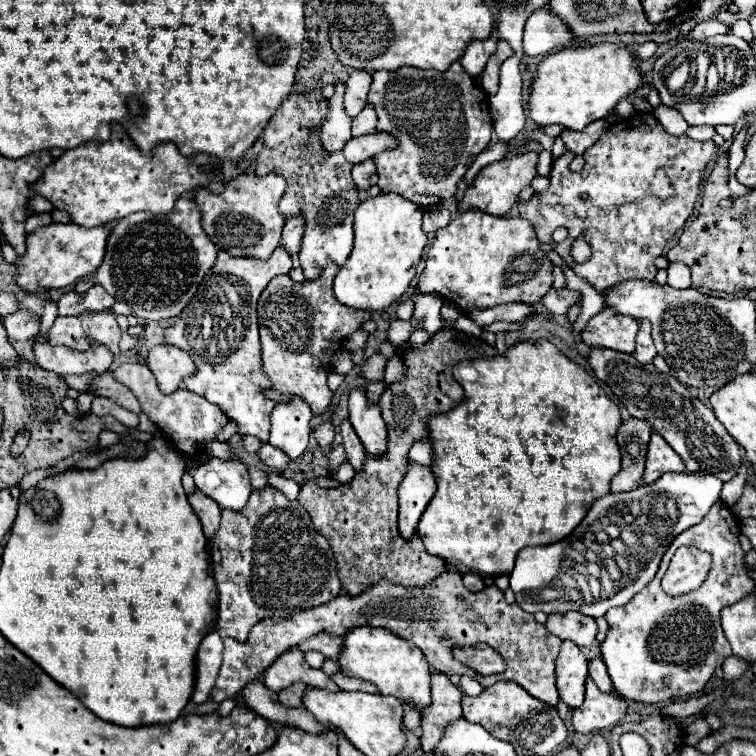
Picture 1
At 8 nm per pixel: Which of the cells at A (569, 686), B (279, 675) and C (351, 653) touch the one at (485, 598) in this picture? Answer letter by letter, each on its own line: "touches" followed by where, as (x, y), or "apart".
A: touches (554, 669)
B: touches (277, 657)
C: touches (395, 635)

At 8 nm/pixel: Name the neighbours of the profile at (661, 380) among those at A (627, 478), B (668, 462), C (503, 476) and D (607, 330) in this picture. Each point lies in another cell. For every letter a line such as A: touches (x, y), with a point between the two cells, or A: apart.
A: touches (646, 420)
B: touches (671, 448)
C: touches (595, 376)
D: touches (613, 349)

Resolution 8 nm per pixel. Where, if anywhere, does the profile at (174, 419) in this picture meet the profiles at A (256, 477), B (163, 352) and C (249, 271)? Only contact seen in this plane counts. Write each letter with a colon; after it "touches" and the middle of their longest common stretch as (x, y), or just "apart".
A: apart
B: touches (156, 381)
C: touches (207, 401)

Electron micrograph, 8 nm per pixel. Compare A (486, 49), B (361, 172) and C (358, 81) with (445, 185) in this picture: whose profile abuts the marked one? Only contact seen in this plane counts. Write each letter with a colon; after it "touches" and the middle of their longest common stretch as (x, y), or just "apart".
A: touches (465, 70)
B: touches (376, 170)
C: touches (368, 89)

